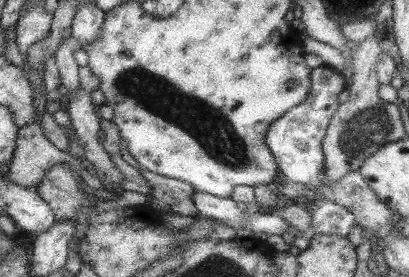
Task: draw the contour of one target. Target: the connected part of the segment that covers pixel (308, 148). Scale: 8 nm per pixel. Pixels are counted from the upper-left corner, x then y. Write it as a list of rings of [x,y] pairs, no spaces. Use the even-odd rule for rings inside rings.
[[[322,65],[310,72],[311,86],[308,95],[300,105],[292,106],[282,117],[276,118],[268,126],[264,144],[275,157],[277,166],[288,182],[302,185],[325,185],[323,183],[324,153],[322,143],[327,127],[336,110],[340,107],[338,95],[347,88],[346,80],[340,72]]]

